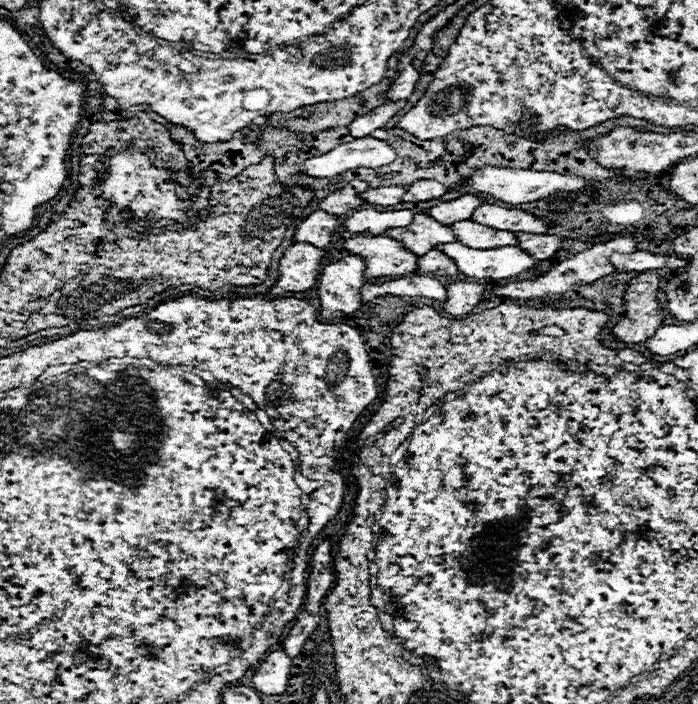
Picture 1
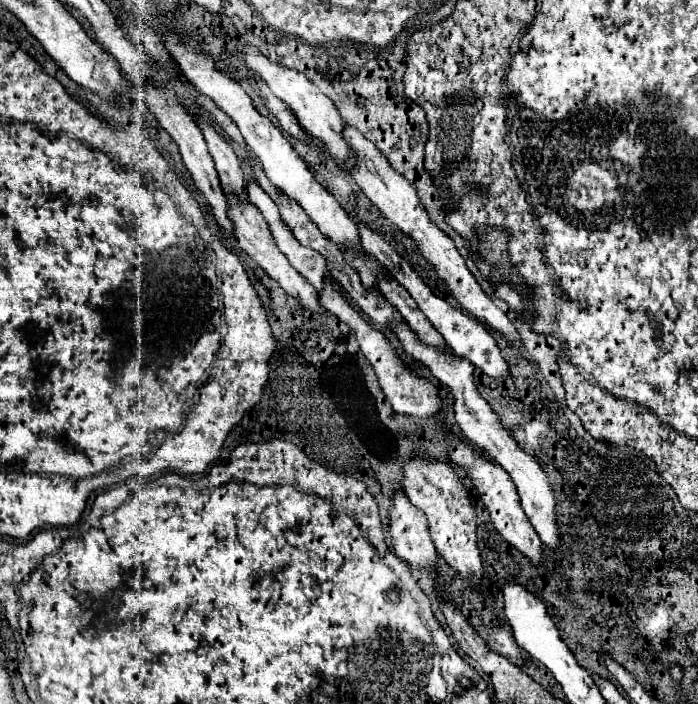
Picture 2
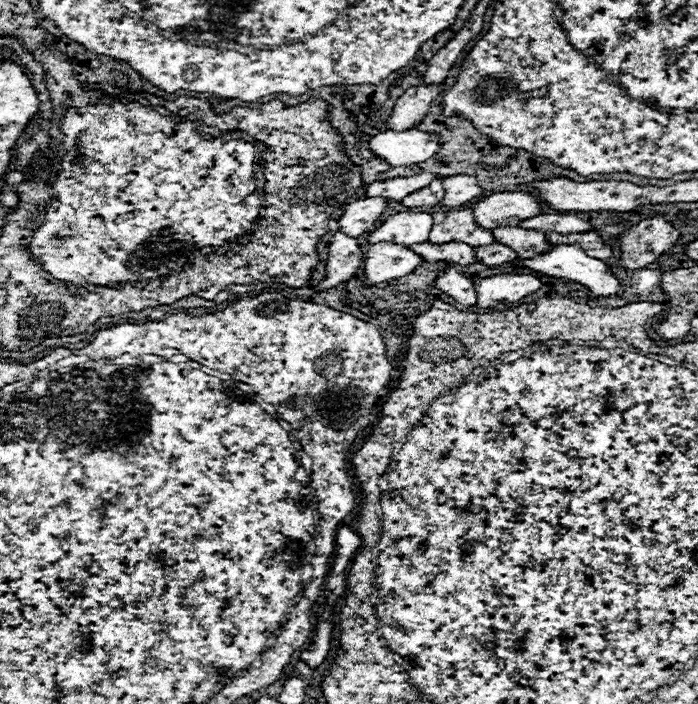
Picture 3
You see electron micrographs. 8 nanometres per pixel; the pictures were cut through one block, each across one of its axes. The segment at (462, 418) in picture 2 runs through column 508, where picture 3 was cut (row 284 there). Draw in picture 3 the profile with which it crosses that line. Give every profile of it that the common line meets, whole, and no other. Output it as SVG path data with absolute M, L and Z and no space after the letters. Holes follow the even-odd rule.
M448 268L442 276L438 276L434 282L434 288L446 292L462 306L474 306L478 300L474 280L466 278L462 272L458 272L454 268Z

